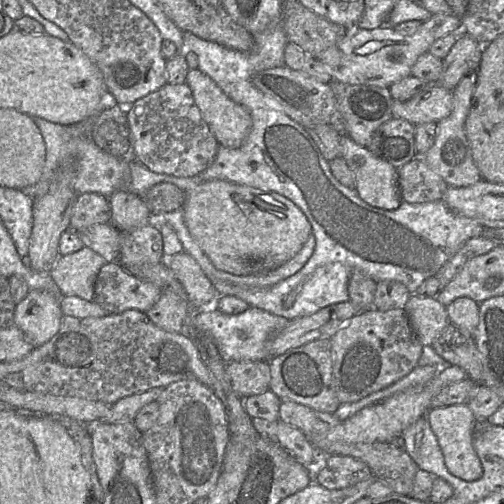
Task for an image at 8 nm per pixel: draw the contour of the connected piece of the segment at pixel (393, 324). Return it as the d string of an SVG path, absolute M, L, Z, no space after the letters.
M405 309L359 312L330 338L333 387L340 403L356 402L407 376L419 363L423 345L413 331Z

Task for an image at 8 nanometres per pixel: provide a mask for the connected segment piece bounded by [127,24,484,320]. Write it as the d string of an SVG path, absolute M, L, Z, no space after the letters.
M282 24L254 35L253 47L247 52L183 32L183 47L178 54L196 54L197 69L209 76L231 100L250 112L251 130L239 148L219 146L212 164L193 177L158 174L132 159L131 183L127 191L143 196L157 184L170 183L187 194L202 183L223 180L278 193L302 210L312 227L312 234L303 247L278 268L251 275L234 275L218 270L188 231L182 209L153 214L152 223L166 223L176 232L184 252L195 259L218 296L232 295L248 303L249 307L294 320L329 305L348 301L348 281L355 270L369 276L375 283L400 282L411 295L415 295L419 285L435 276L467 240L481 236L484 226L454 212L442 201L403 201L396 210L375 208L363 201L355 188L342 185L331 173L329 161L323 157L308 131L292 120L274 99L252 84L256 73L284 65L287 43Z

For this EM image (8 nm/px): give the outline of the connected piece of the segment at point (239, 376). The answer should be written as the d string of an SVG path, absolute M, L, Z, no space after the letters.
M237 361L226 366L233 390L242 398L269 390L271 380L268 361Z

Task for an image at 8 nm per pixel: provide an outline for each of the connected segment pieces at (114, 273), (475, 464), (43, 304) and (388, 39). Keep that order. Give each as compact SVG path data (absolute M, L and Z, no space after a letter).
M107 262L96 277L93 301L108 314L127 310L146 313L158 302L161 293L157 286L138 279L119 262Z
M468 403L430 409L426 414L426 418L438 440L448 470L454 476L465 481L480 479L483 475L483 467L472 445L478 420Z
M30 290L15 306L14 321L34 348L56 335L62 317L60 300L42 290Z
M435 14L423 22L413 35L401 35L389 27L349 30L340 42L322 52L318 60L328 68L333 81L389 88L411 75L419 56L428 52L436 40L450 33L460 33L461 29L462 18L453 14Z

